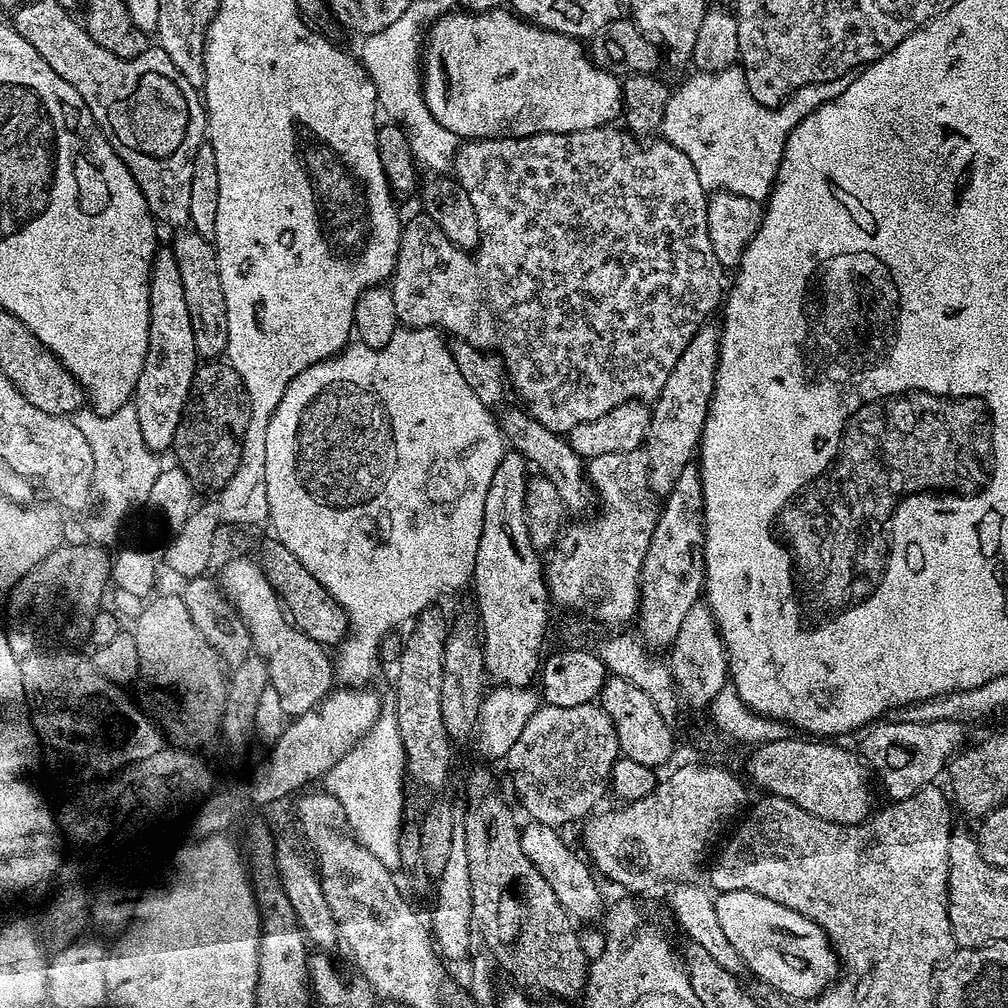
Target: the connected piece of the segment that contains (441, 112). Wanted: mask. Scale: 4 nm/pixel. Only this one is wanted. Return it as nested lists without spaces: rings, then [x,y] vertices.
[[[503,7],[493,8],[490,12],[471,13],[467,10],[453,10],[446,12],[433,21],[426,32],[426,39],[422,47],[422,83],[424,86],[424,101],[442,126],[450,130],[457,138],[469,140],[491,140],[497,136],[533,136],[543,132],[553,132],[554,134],[566,134],[567,132],[581,132],[591,128],[602,128],[613,123],[612,120],[621,115],[624,99],[620,97],[622,87],[619,79],[615,80],[611,76],[613,73],[607,67],[599,68],[594,61],[588,57],[588,52],[583,48],[581,41],[575,36],[563,36],[557,32],[551,32],[540,27],[539,24],[529,24],[522,16],[517,16],[511,10]]]

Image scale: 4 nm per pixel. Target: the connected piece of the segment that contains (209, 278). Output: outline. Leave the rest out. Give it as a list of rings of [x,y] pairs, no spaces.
[[[180,230],[170,241],[174,262],[178,262],[178,274],[182,274],[182,294],[190,310],[190,326],[194,330],[197,357],[212,362],[223,357],[228,350],[228,323],[226,322],[226,298],[222,294],[222,278],[216,261],[215,243],[202,234]]]

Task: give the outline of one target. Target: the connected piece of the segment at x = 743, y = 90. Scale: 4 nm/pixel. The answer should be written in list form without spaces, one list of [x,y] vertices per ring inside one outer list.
[[[739,66],[728,67],[720,72],[696,70],[692,74],[693,76],[677,92],[675,89],[668,97],[662,125],[663,139],[678,146],[678,150],[682,150],[686,158],[690,158],[700,184],[706,190],[723,190],[742,194],[751,200],[767,201],[772,191],[772,183],[776,180],[784,144],[796,125],[797,117],[762,114],[760,103],[756,101],[754,94],[750,94],[746,86],[744,69]]]

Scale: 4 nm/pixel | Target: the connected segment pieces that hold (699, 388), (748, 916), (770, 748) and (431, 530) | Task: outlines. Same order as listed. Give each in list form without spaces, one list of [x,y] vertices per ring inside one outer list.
[[[706,322],[694,334],[694,338],[690,338],[686,350],[682,350],[682,358],[678,358],[674,370],[670,370],[666,386],[662,386],[659,396],[651,405],[648,432],[644,436],[642,448],[648,461],[652,491],[657,494],[667,494],[678,478],[680,469],[693,463],[712,401],[719,357],[719,327]]]
[[[746,890],[722,892],[715,897],[718,926],[742,958],[745,969],[753,972],[784,996],[815,1001],[838,975],[838,957],[828,936],[810,918]]]
[[[785,736],[757,745],[748,760],[750,776],[765,793],[794,802],[800,809],[836,825],[858,825],[870,815],[863,761],[836,742]]]
[[[397,327],[396,333],[392,335],[390,340],[386,342],[386,346],[381,348],[371,348],[359,342],[352,342],[345,346],[340,352],[337,352],[331,360],[323,360],[314,366],[310,366],[306,370],[302,370],[302,374],[298,374],[286,386],[286,394],[282,394],[282,400],[278,402],[278,406],[274,410],[268,425],[266,426],[266,438],[264,439],[264,453],[266,454],[266,498],[270,498],[270,510],[268,511],[268,520],[276,533],[275,539],[282,542],[282,546],[286,546],[286,550],[290,550],[290,554],[294,554],[294,558],[298,558],[298,562],[302,562],[302,566],[306,566],[306,570],[310,570],[310,574],[314,574],[314,578],[318,578],[318,582],[327,590],[333,598],[339,602],[346,610],[348,615],[348,626],[350,634],[345,636],[338,645],[338,651],[334,656],[334,672],[338,677],[339,683],[344,686],[364,686],[376,676],[376,647],[384,640],[384,635],[391,628],[399,626],[403,620],[411,621],[419,616],[420,612],[432,605],[436,600],[440,600],[443,596],[448,596],[451,592],[456,592],[459,588],[468,588],[472,571],[474,570],[474,562],[478,558],[478,542],[482,538],[482,526],[484,525],[484,511],[486,510],[486,490],[490,490],[490,478],[494,478],[494,470],[498,470],[498,462],[502,462],[506,451],[506,441],[504,434],[500,430],[497,417],[494,415],[493,409],[478,400],[473,390],[470,390],[469,383],[462,378],[458,372],[458,367],[454,364],[454,358],[451,356],[449,341],[442,335],[439,327],[430,328],[406,328]]]

